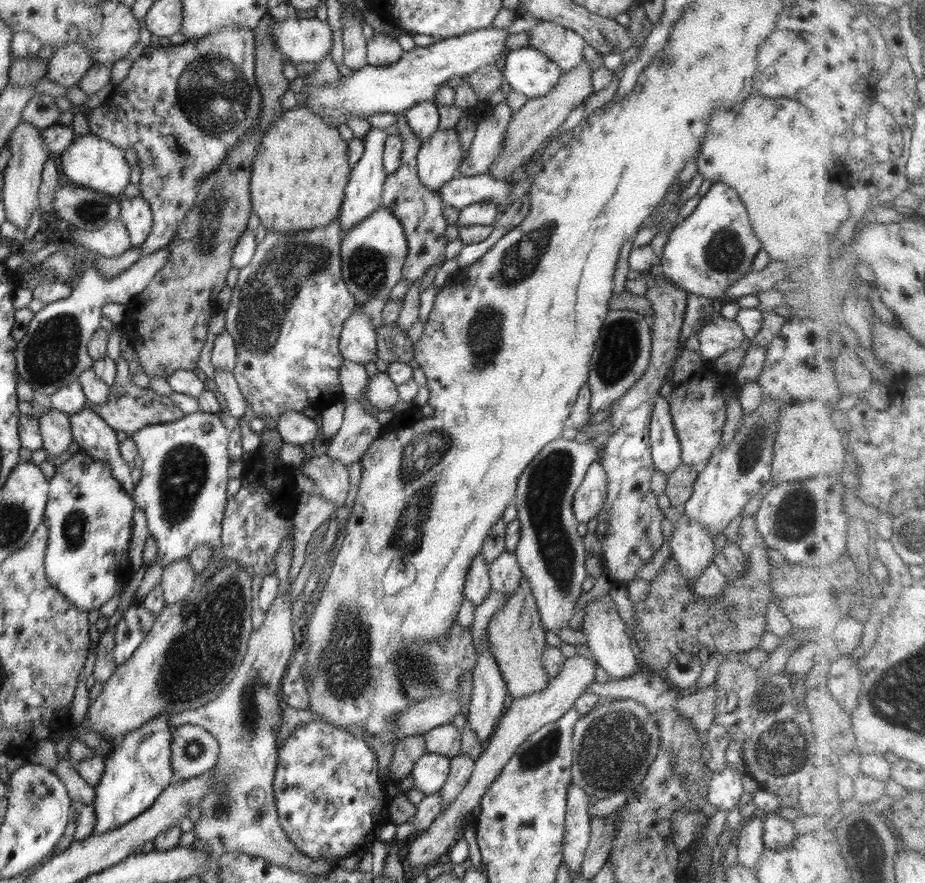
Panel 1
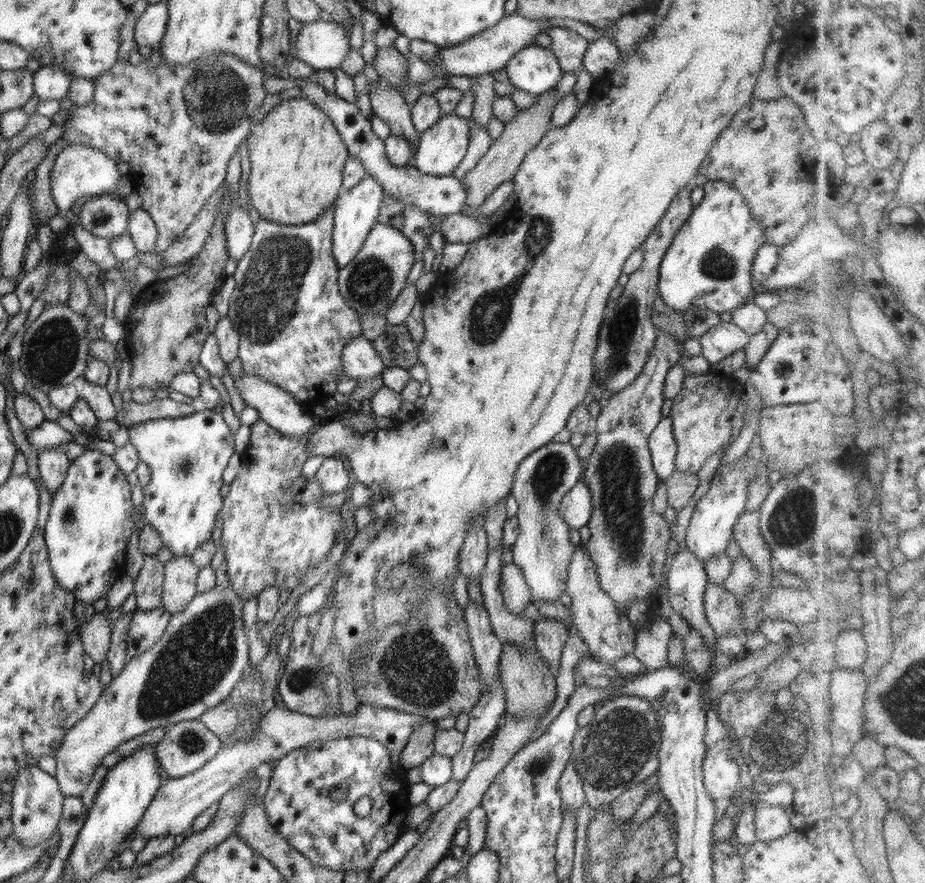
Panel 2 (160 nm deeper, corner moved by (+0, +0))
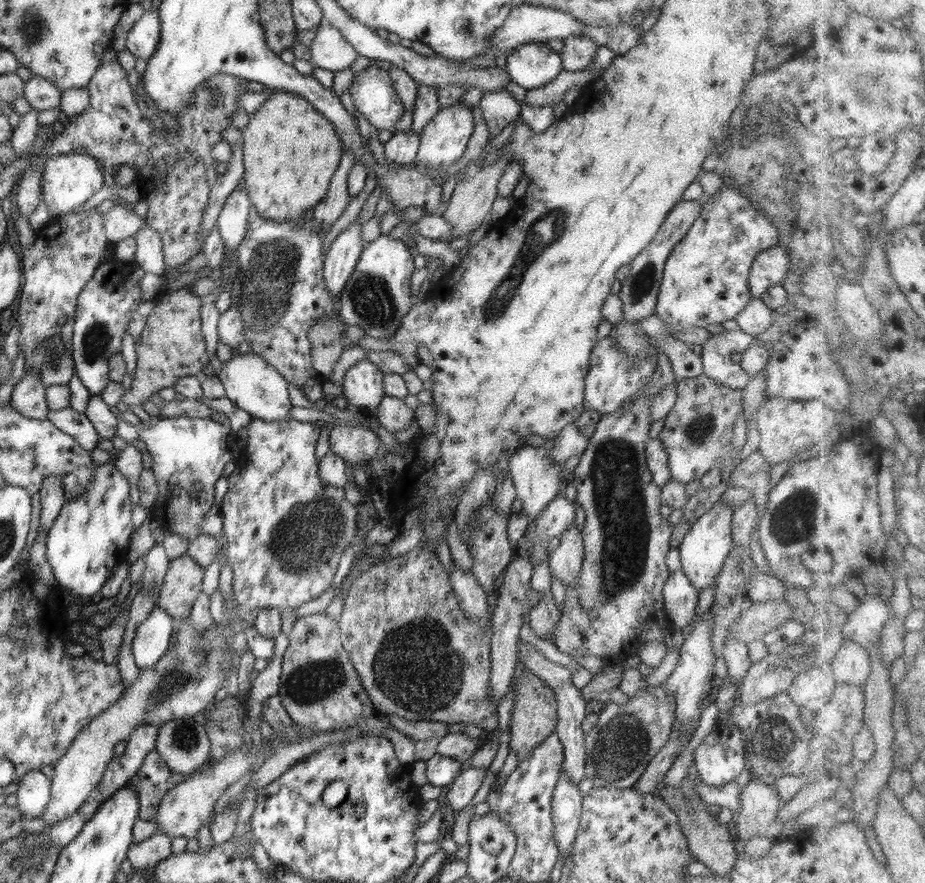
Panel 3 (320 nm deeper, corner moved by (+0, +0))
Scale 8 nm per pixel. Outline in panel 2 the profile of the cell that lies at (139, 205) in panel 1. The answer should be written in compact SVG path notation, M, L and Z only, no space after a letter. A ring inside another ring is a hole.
M139 208L130 213L126 232L132 237L138 252L154 252L159 232L146 210Z

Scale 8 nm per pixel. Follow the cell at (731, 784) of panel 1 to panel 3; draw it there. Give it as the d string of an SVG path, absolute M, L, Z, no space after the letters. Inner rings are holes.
M721 716L717 719L712 730L704 736L702 742L696 747L693 754L693 765L696 774L711 787L722 786L735 778L748 768L746 764L746 748L743 732L728 717Z

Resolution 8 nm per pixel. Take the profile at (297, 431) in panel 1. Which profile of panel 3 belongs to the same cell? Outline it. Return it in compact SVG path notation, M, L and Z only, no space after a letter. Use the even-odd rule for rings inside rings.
M232 350L230 360L222 363L221 370L216 374L225 388L225 397L229 398L236 407L241 408L253 417L267 420L279 421L290 419L290 409L293 407L288 398L288 382L274 367L271 367L261 356L249 351L239 354Z

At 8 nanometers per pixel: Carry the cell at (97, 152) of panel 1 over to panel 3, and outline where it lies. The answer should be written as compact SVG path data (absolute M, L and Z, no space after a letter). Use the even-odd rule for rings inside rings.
M70 153L50 157L43 164L41 200L50 216L63 215L77 210L93 194L104 188L104 176L98 160L86 154Z

